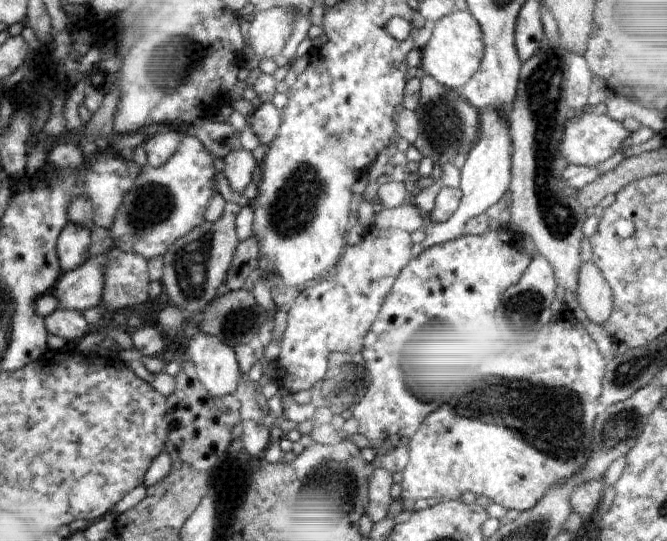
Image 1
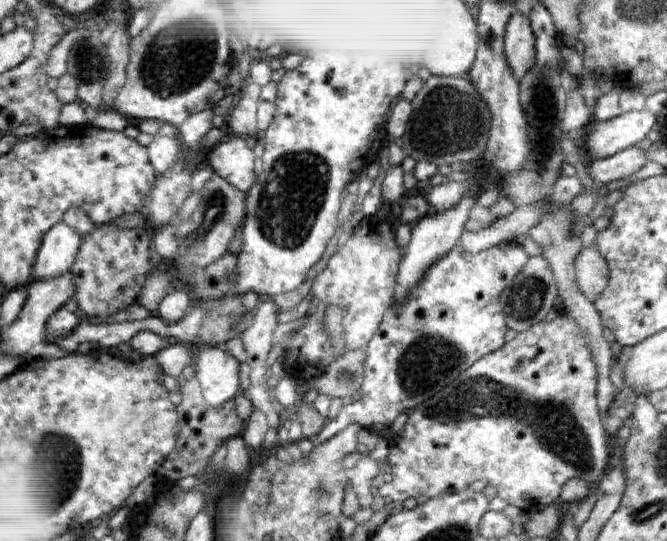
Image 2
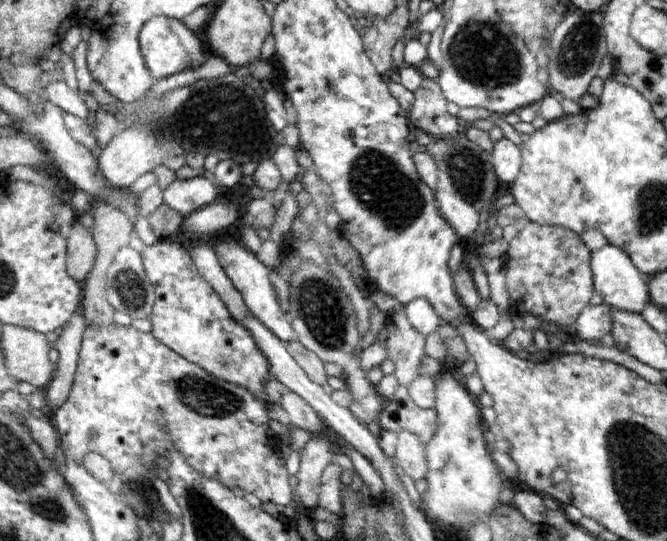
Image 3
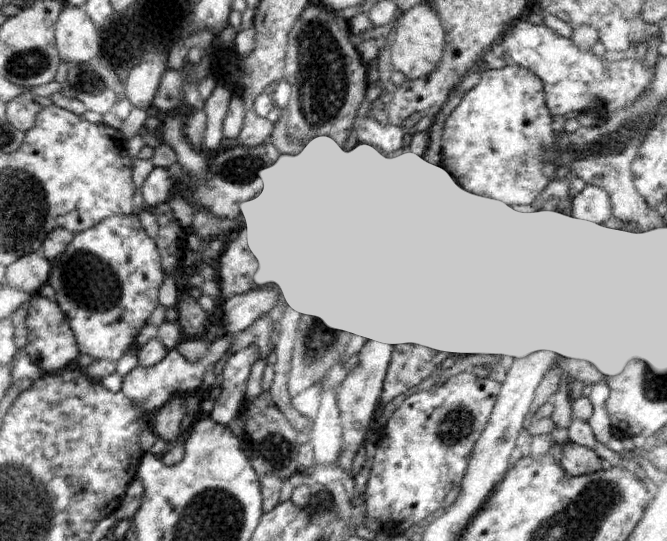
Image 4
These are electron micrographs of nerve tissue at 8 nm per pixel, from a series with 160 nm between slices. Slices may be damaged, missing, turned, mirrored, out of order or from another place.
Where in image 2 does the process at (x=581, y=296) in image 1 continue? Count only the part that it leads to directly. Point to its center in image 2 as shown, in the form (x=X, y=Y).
(x=592, y=272)

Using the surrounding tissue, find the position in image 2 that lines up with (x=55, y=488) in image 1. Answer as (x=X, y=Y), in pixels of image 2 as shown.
(x=64, y=491)

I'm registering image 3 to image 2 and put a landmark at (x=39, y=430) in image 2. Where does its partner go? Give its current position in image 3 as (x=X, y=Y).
(x=635, y=430)

